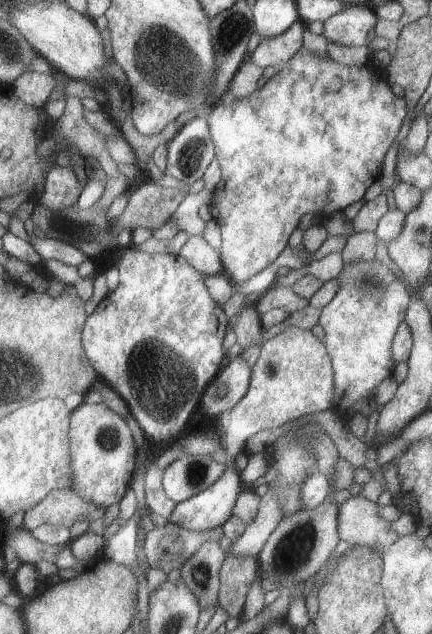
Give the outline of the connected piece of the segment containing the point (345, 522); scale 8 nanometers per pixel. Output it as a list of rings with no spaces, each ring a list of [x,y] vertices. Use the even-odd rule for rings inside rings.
[[[362,495],[341,503],[339,509],[338,536],[350,546],[385,550],[398,540],[390,522],[379,516],[378,504]]]

